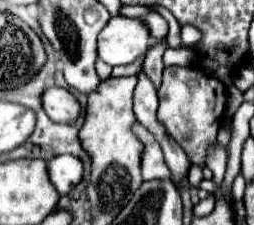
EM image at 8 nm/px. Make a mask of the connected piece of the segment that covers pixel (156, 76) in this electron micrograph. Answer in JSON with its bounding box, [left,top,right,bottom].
[143,41,167,89]

